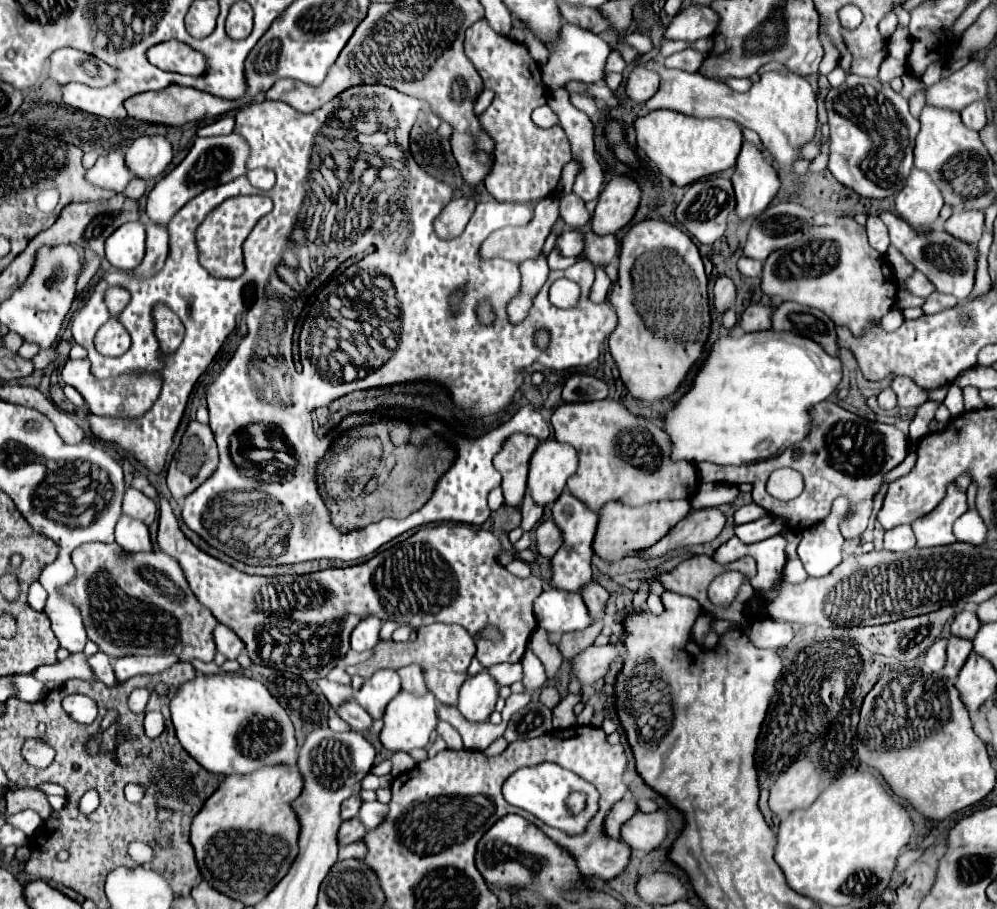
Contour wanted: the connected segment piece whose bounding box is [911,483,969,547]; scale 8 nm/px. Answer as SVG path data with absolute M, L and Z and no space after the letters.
M949 483L943 501L925 517L917 519L911 527L917 537L917 547L937 547L949 545L957 539L953 537L953 523L969 509L967 493L955 483Z

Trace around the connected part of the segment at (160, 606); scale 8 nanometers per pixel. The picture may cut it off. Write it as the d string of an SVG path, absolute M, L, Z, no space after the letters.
M85 543L73 551L73 565L77 567L77 577L71 585L67 585L65 593L79 605L87 637L111 659L123 655L163 655L165 651L175 653L181 661L213 661L215 643L211 633L217 619L209 613L209 609L199 605L175 559L161 551L125 553L117 543Z

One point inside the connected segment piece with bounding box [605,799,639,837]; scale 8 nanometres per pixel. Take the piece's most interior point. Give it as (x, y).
(626, 808)

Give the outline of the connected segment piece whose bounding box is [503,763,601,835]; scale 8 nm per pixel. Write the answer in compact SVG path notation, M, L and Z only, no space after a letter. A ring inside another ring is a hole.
M541 763L541 765L517 769L517 773L513 773L505 781L503 797L505 797L507 803L511 803L515 807L521 807L521 809L527 807L527 803L531 803L527 811L533 813L537 819L541 819L545 825L555 827L555 829L559 829L567 835L581 835L587 829L589 821L595 817L595 813L599 809L599 797L601 795L597 793L597 789L589 781L577 777L575 773L569 773L567 769L563 769L559 765L553 765L553 763ZM571 791L585 791L587 793L587 809L585 809L585 813L579 813L577 817L569 815L569 811L565 807L565 797Z

